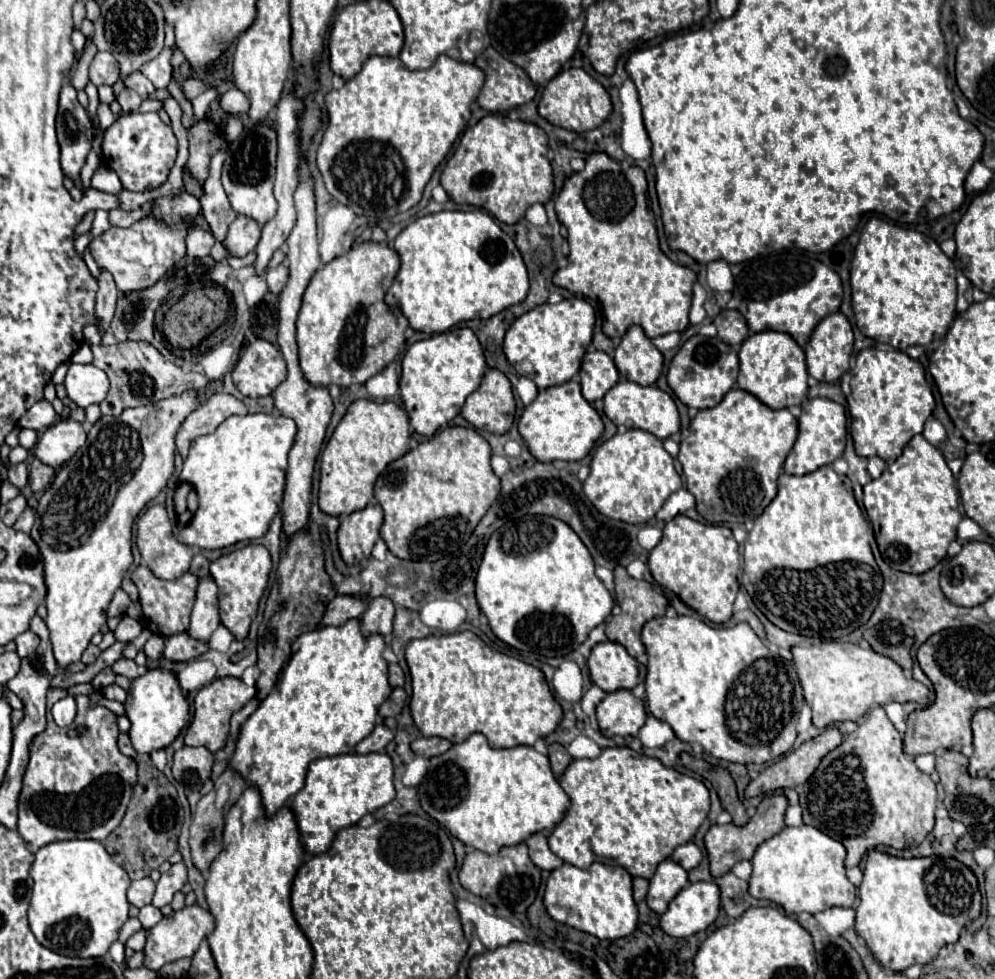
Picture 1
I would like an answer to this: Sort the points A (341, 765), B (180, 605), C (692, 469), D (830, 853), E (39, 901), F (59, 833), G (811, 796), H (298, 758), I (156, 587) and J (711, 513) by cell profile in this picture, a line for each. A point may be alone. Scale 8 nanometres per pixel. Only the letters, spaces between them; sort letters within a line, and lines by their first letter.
A
B I
C J
D
E
F
G
H

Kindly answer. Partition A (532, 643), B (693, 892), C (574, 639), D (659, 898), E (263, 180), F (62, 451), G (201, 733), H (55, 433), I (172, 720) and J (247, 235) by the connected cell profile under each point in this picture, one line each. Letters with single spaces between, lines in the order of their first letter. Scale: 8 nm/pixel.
A C
B
D
E
F H
G
I
J

